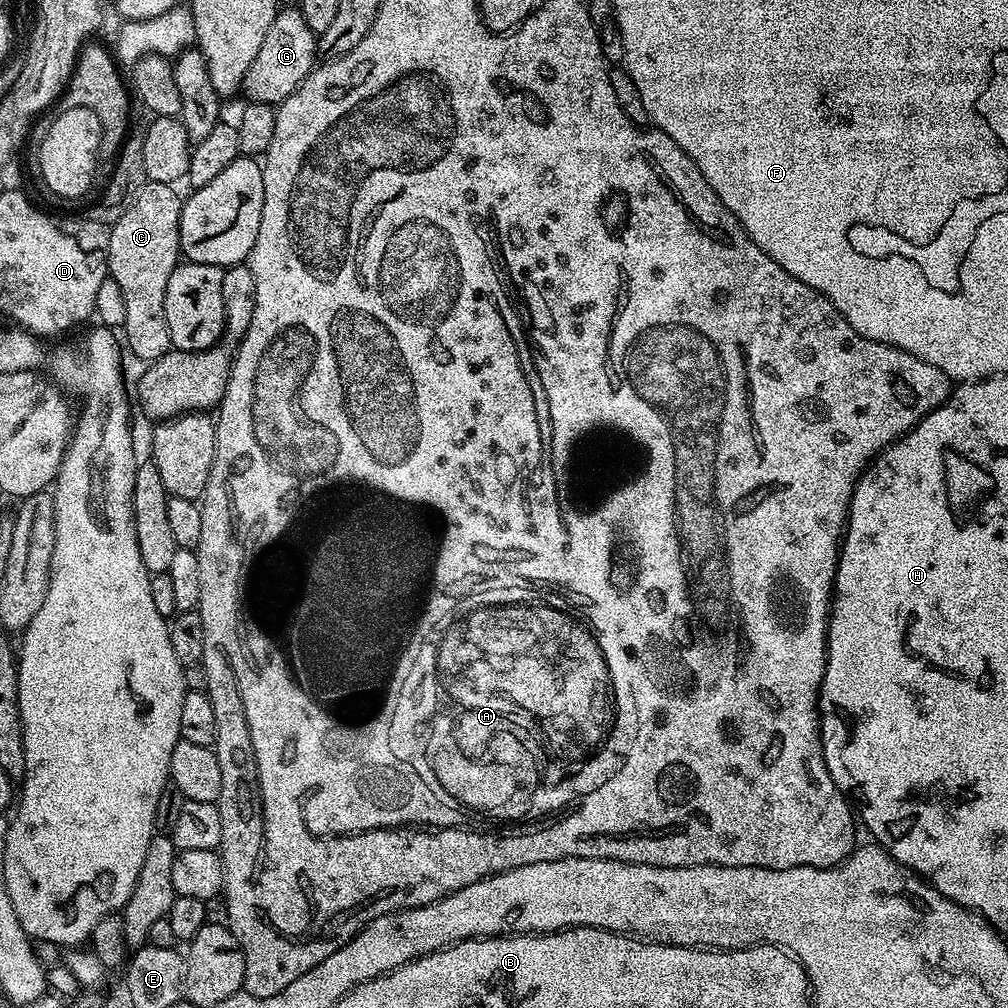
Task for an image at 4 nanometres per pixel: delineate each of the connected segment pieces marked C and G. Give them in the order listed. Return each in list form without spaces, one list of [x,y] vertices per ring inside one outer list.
[[[149,182],[138,190],[138,194],[124,207],[124,213],[111,224],[112,233],[106,251],[106,272],[111,280],[118,282],[126,302],[126,322],[122,329],[123,343],[143,362],[162,358],[173,351],[170,342],[170,326],[166,326],[166,282],[174,274],[177,264],[181,263],[180,215],[184,200],[176,193],[177,189],[162,182]]]
[[[281,7],[270,30],[266,30],[266,38],[262,38],[262,50],[258,50],[258,58],[254,58],[254,62],[250,62],[250,70],[246,70],[242,85],[243,99],[253,104],[279,106],[312,73],[318,60],[317,39],[317,33],[306,26],[299,7]]]

